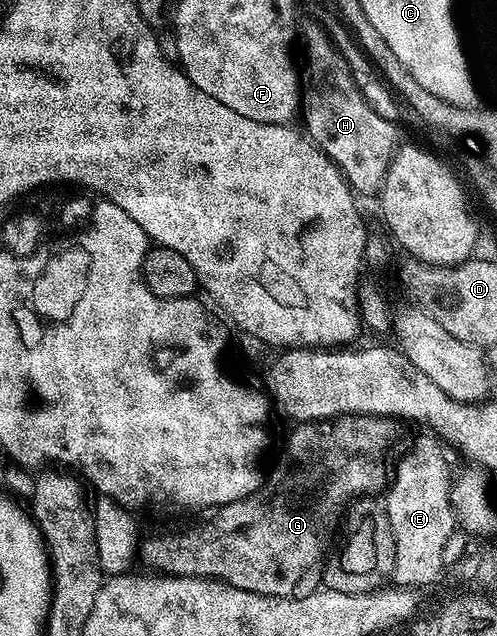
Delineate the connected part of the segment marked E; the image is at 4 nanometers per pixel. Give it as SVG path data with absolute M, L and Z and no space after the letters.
M434 435L426 436L417 438L415 446L396 465L394 462L393 476L385 489L385 512L395 540L395 565L391 577L399 587L431 585L439 575L441 577L445 569L443 548L451 532L457 529L455 510L449 504L456 450Z

